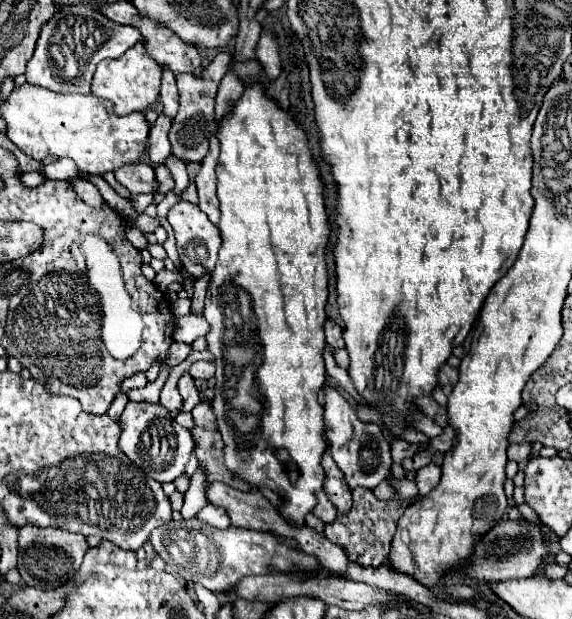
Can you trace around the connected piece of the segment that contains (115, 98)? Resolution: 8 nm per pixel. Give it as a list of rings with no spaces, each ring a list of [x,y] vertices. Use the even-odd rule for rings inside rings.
[[[139,42],[131,46],[121,58],[99,62],[93,76],[91,92],[99,98],[111,100],[115,104],[115,114],[125,116],[131,112],[143,112],[151,108],[159,96],[159,86],[161,86],[161,68],[157,62],[153,62],[153,58],[145,52],[143,44]]]

